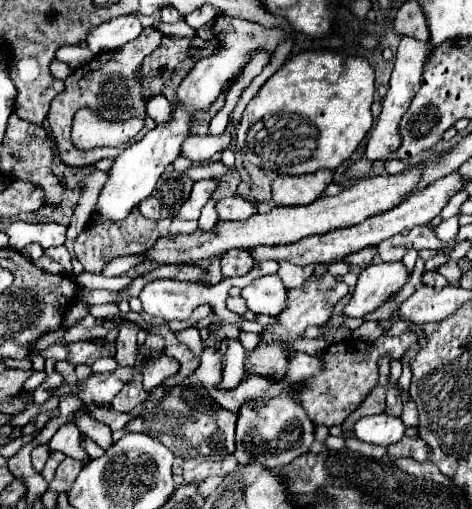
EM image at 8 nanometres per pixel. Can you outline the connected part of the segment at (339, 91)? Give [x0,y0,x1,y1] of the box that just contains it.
[237,51,375,175]

